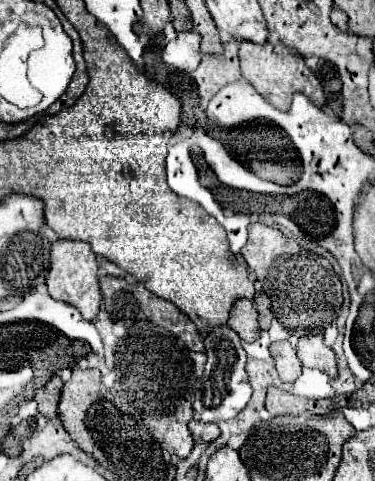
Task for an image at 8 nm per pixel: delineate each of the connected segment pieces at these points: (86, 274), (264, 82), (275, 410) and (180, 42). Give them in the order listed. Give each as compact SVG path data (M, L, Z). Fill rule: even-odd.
M56 240L50 250L50 272L46 276L48 292L54 300L64 300L80 310L84 320L94 320L100 308L100 288L98 288L98 262L92 248L82 240Z
M240 42L238 56L240 56L242 76L264 98L268 98L276 108L288 110L294 92L302 92L312 102L316 102L318 106L324 106L324 90L322 90L322 84L312 74L312 70L304 64L304 58L300 54L292 54L292 48L282 46L282 42L264 42L264 46L256 46L252 42Z
M268 388L268 396L266 396L266 410L272 414L272 416L282 416L282 414L300 414L300 412L312 412L312 414L328 414L330 410L334 410L334 406L330 406L330 398L324 398L324 400L310 400L310 398L300 398L300 396L294 396L294 394L288 394L280 388Z
M180 32L176 40L168 42L162 60L168 66L174 66L176 70L194 70L200 64L200 34L196 32ZM174 58L174 60L172 60Z

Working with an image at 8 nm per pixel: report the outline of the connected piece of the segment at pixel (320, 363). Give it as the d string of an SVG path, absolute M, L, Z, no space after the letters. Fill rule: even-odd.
M320 334L302 336L296 350L298 350L298 358L300 358L302 366L318 368L318 370L326 372L330 378L336 378L336 356L334 356L332 348L328 348L324 344L324 338Z

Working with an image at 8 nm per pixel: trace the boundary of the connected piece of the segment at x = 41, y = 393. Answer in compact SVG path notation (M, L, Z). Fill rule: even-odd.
M52 376L46 382L46 386L42 386L36 392L36 396L34 396L34 400L38 404L38 412L44 414L46 418L52 418L52 416L58 414L56 406L58 406L58 400L60 400L60 388L62 388L62 384L64 382L60 380L60 376Z

